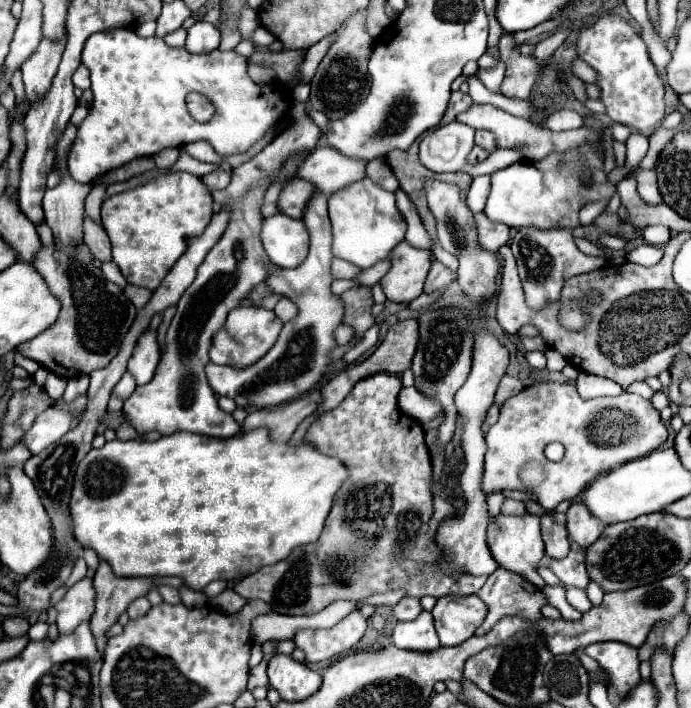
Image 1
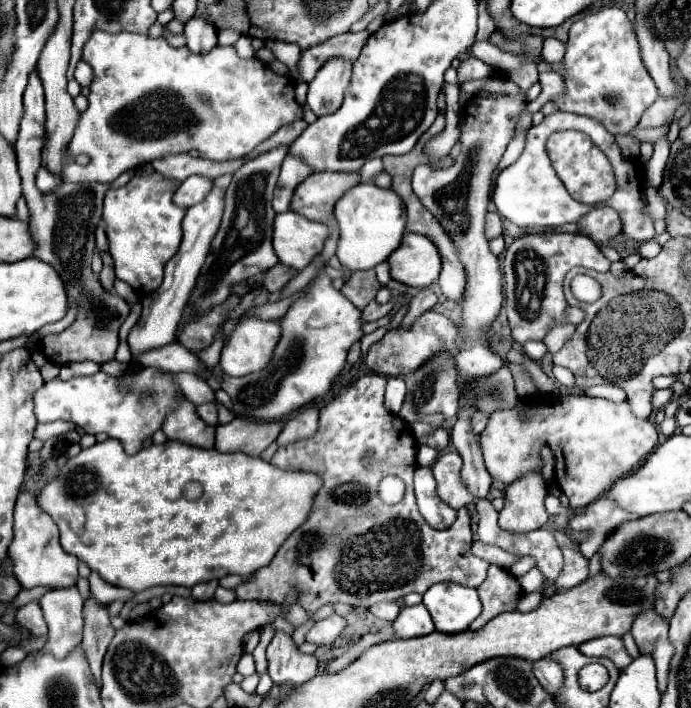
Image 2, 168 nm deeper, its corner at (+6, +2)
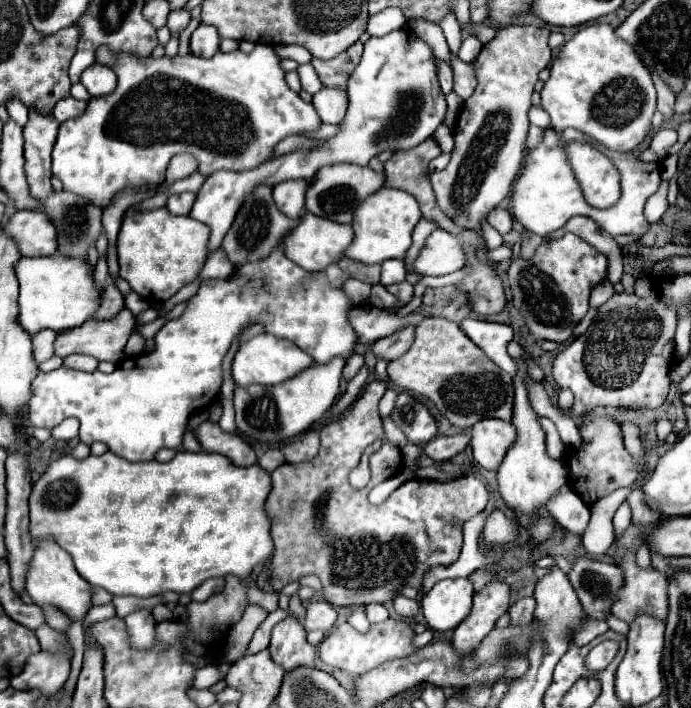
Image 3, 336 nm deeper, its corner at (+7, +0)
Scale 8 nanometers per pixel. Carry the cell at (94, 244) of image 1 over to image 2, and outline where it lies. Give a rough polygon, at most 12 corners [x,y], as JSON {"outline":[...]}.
{"outline":[[103,252],[101,284],[113,292],[113,258]]}

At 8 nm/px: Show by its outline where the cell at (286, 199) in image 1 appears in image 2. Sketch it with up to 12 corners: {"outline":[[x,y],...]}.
{"outline":[[315,172],[297,186],[291,210],[325,222],[357,172]]}

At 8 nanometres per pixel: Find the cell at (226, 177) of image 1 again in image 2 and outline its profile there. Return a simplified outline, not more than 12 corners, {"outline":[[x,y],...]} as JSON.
{"outline":[[189,176],[173,194],[187,210],[211,190],[209,178]]}

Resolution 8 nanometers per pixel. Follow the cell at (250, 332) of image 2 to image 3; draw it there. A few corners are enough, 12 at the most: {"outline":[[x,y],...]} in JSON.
{"outline":[[262,332],[232,364],[238,386],[278,384],[314,360]]}

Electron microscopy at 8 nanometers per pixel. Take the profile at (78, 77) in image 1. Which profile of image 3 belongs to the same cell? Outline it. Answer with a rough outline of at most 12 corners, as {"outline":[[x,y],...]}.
{"outline":[[100,64],[82,72],[90,96],[116,88],[116,74]]}

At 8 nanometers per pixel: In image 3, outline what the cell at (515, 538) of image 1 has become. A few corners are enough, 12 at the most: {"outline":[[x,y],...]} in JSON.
{"outline":[[522,378],[514,382],[518,430],[498,470],[508,508],[528,518],[568,484],[546,452],[544,430]]}

